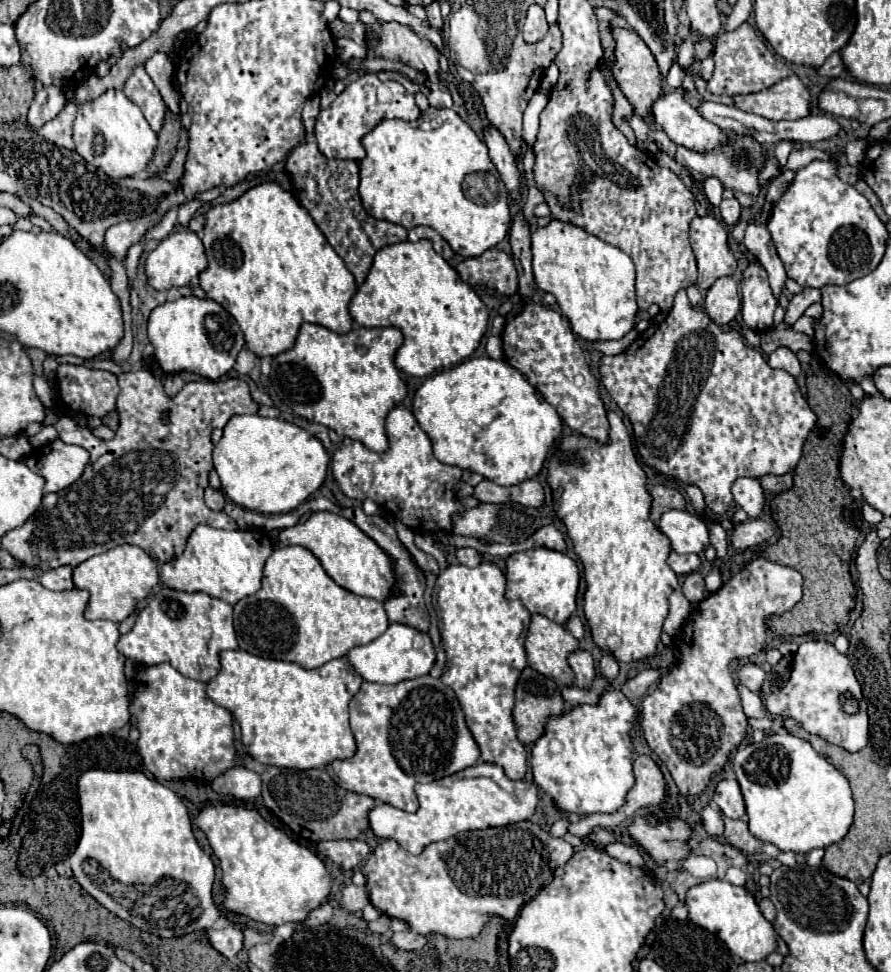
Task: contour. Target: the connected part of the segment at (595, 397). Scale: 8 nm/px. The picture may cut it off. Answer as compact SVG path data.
M527 303L525 309L505 325L501 339L505 361L519 369L527 381L537 387L545 401L557 409L559 417L573 431L601 443L609 439L609 423L605 419L605 405L599 397L597 381L591 375L569 321L559 311L541 303Z

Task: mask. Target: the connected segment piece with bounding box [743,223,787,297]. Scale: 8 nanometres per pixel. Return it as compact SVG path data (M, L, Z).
M753 223L747 227L745 231L745 247L747 251L751 251L759 261L761 265L765 267L767 275L769 275L769 283L771 283L771 289L775 293L775 297L779 297L779 293L783 291L783 285L785 285L785 269L783 269L783 263L777 255L777 249L771 241L771 235L765 227L765 223Z

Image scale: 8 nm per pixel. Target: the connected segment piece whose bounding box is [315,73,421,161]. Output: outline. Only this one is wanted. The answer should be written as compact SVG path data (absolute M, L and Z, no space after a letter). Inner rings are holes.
M363 73L357 81L349 83L345 91L331 103L329 109L321 111L315 121L315 137L319 151L329 159L353 159L361 161L365 149L361 137L369 133L381 119L417 119L421 115L413 95L399 81L381 81L377 73Z

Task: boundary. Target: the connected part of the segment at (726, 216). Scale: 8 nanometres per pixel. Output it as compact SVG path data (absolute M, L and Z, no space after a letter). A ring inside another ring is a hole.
M723 199L723 203L719 205L721 209L721 217L723 221L733 227L737 221L739 221L739 215L741 215L741 205L737 199Z

